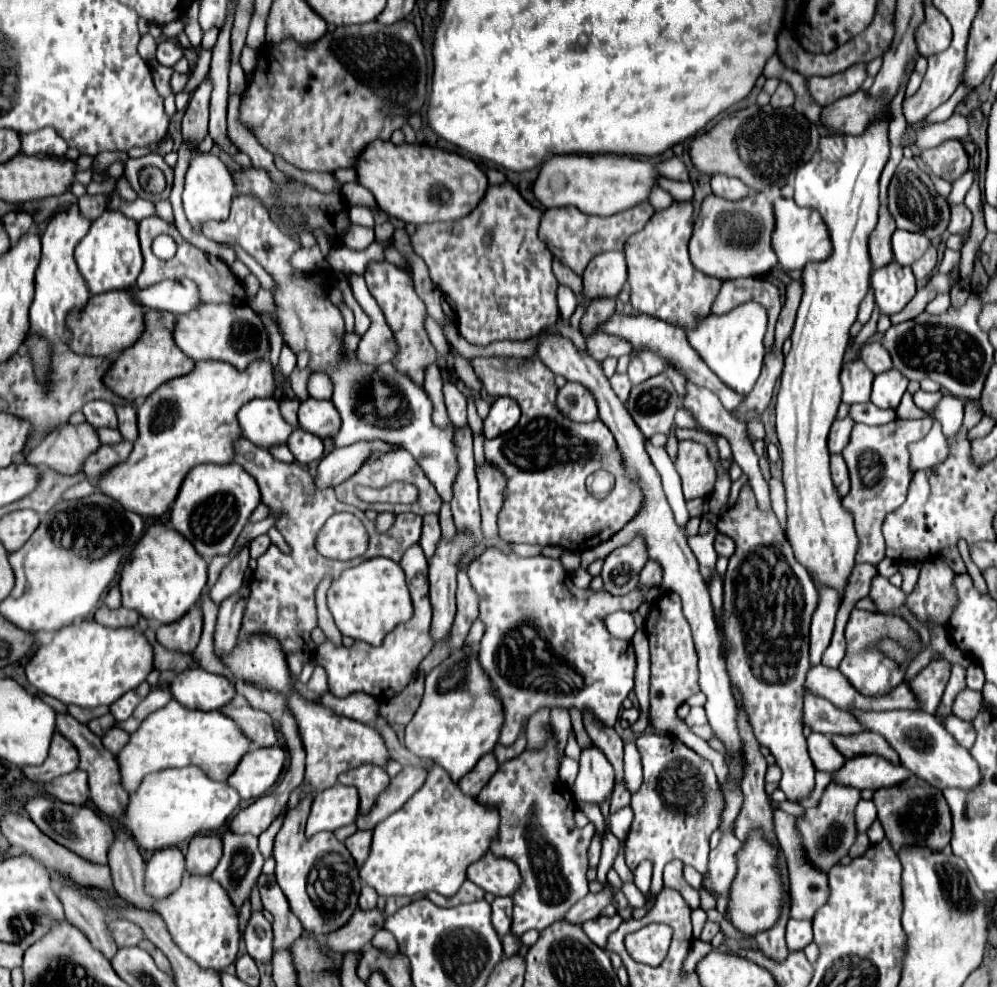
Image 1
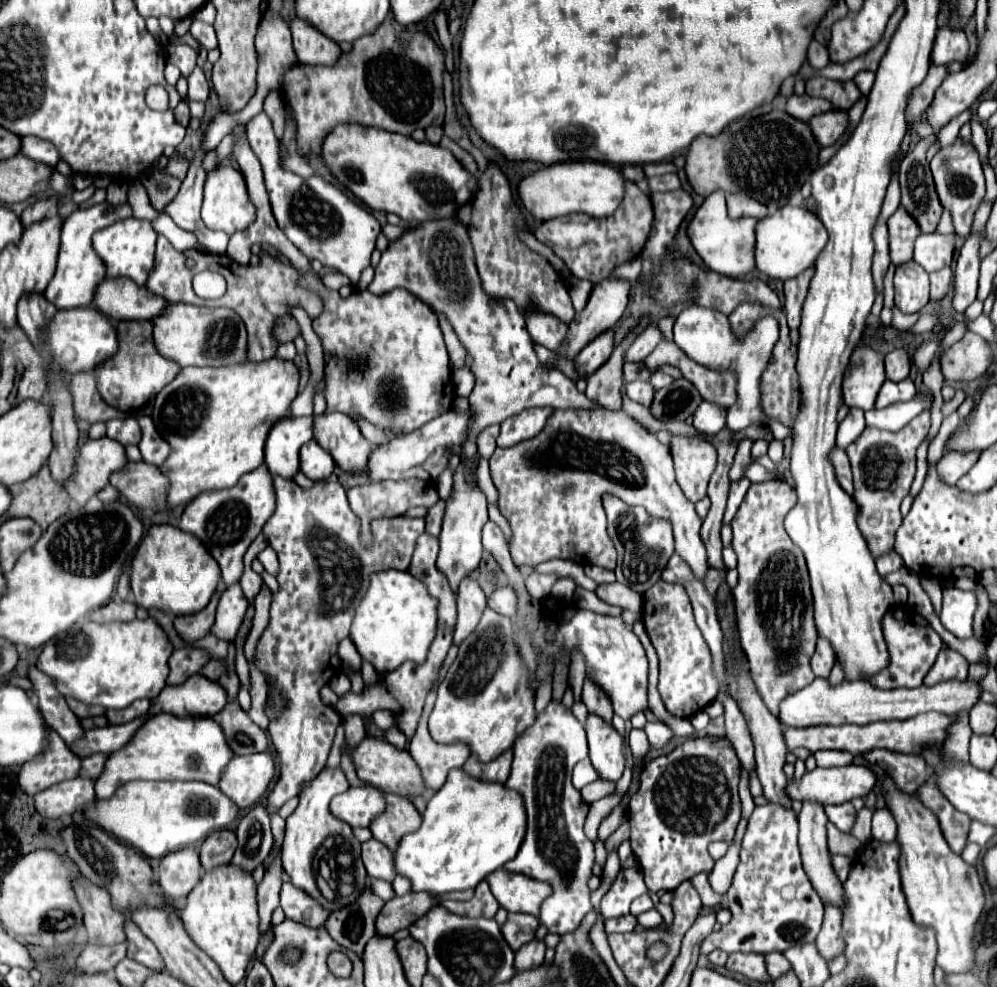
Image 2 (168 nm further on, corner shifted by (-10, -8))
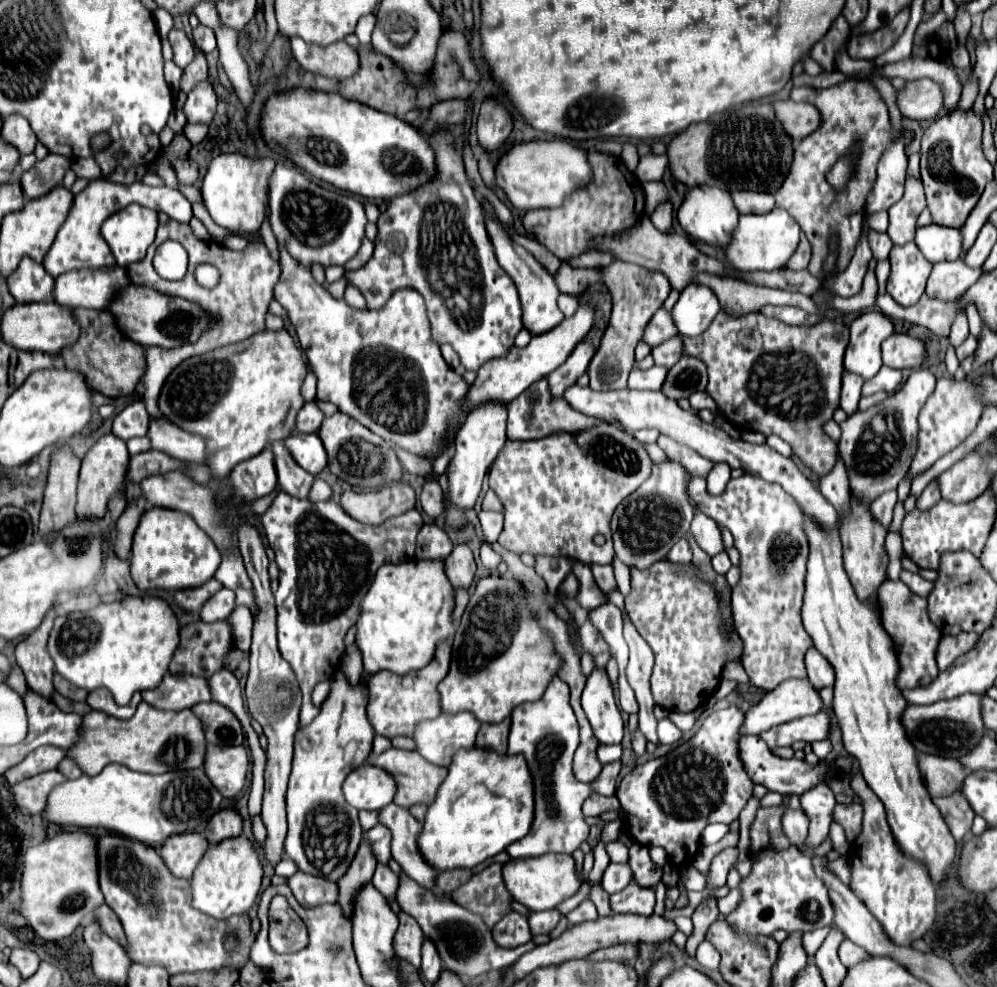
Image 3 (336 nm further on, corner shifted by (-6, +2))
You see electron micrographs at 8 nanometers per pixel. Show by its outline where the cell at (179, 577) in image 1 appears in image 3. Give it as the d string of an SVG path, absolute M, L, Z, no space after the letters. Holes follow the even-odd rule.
M155 506L143 512L131 552L131 576L141 590L197 588L211 580L217 564L221 564L221 552L191 516Z

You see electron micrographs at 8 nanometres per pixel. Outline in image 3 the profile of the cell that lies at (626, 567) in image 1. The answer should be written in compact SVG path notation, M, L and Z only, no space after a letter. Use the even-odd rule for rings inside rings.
M663 460L661 464L653 464L653 472L641 488L637 488L629 498L621 502L615 510L611 520L613 530L613 544L615 556L623 560L627 566L647 568L653 562L667 556L673 544L687 536L691 520L693 520L693 506L689 504L687 496L687 470L683 464L675 460Z

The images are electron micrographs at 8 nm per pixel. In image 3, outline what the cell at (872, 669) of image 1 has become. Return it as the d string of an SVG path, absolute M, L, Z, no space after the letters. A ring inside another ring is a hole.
M889 580L881 586L879 590L879 600L883 608L883 626L887 634L897 640L901 652L899 652L899 678L897 684L899 688L919 688L929 684L933 676L939 674L937 662L935 662L935 652L937 652L937 642L941 638L941 632L937 626L931 624L929 614L927 614L927 600L913 594L901 580Z

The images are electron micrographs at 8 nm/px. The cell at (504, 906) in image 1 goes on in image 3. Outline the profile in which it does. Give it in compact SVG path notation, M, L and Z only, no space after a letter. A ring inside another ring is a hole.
M511 912L495 924L493 938L497 940L497 944L501 944L501 948L515 948L519 944L529 942L533 936L529 932L527 918L519 912Z

